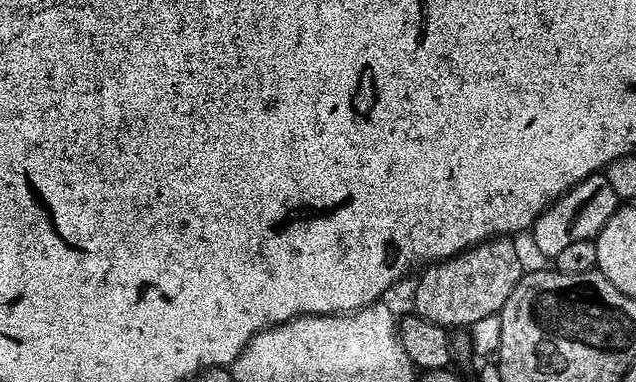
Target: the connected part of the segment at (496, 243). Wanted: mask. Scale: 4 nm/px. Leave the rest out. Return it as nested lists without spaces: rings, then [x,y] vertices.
[[[496,236],[475,248],[449,256],[447,260],[431,263],[414,288],[413,311],[420,318],[438,323],[447,330],[466,330],[480,322],[480,318],[498,316],[504,302],[508,302],[508,294],[512,294],[524,275],[518,248],[512,241],[505,236]]]

